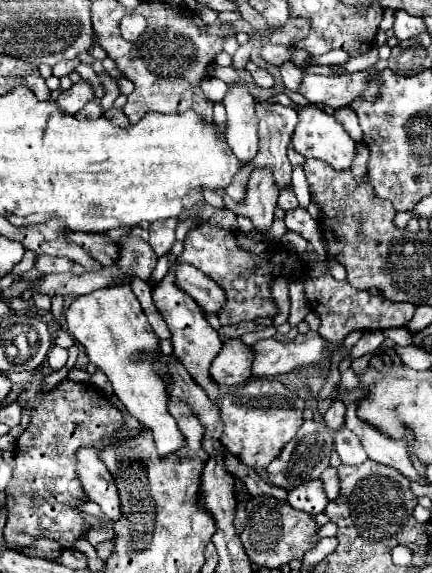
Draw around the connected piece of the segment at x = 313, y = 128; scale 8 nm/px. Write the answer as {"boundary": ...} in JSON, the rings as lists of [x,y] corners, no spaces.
{"boundary":[[[297,105],[295,111],[299,115],[299,123],[297,123],[297,127],[293,131],[293,137],[291,137],[293,149],[307,159],[311,159],[311,157],[321,159],[337,171],[349,169],[351,161],[355,157],[355,141],[349,137],[349,133],[343,129],[343,125],[337,123],[335,117],[331,117],[329,113],[325,113],[317,105]]]}

